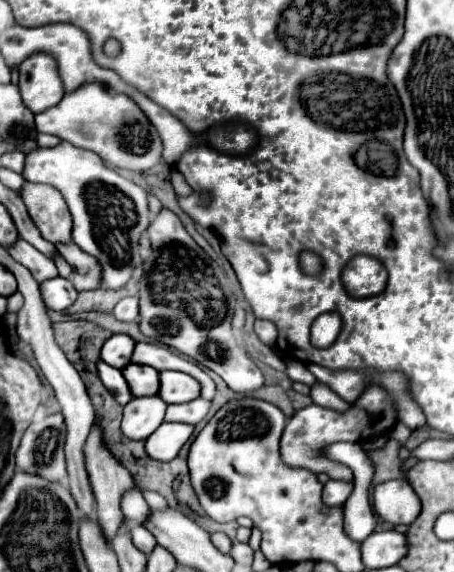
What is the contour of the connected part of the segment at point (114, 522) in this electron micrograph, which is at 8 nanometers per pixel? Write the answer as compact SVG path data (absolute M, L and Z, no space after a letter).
M94 425L88 439L86 439L86 445L84 445L84 455L86 455L86 469L88 469L88 477L90 477L90 485L92 485L92 491L94 491L94 497L96 497L96 503L98 503L98 509L96 509L96 521L102 529L102 535L106 537L106 541L112 541L112 537L118 535L118 529L126 523L126 517L120 509L120 503L122 503L122 497L124 493L132 491L134 489L134 483L132 483L132 475L112 457L112 453L104 447L104 441L102 441L102 433L100 429Z

